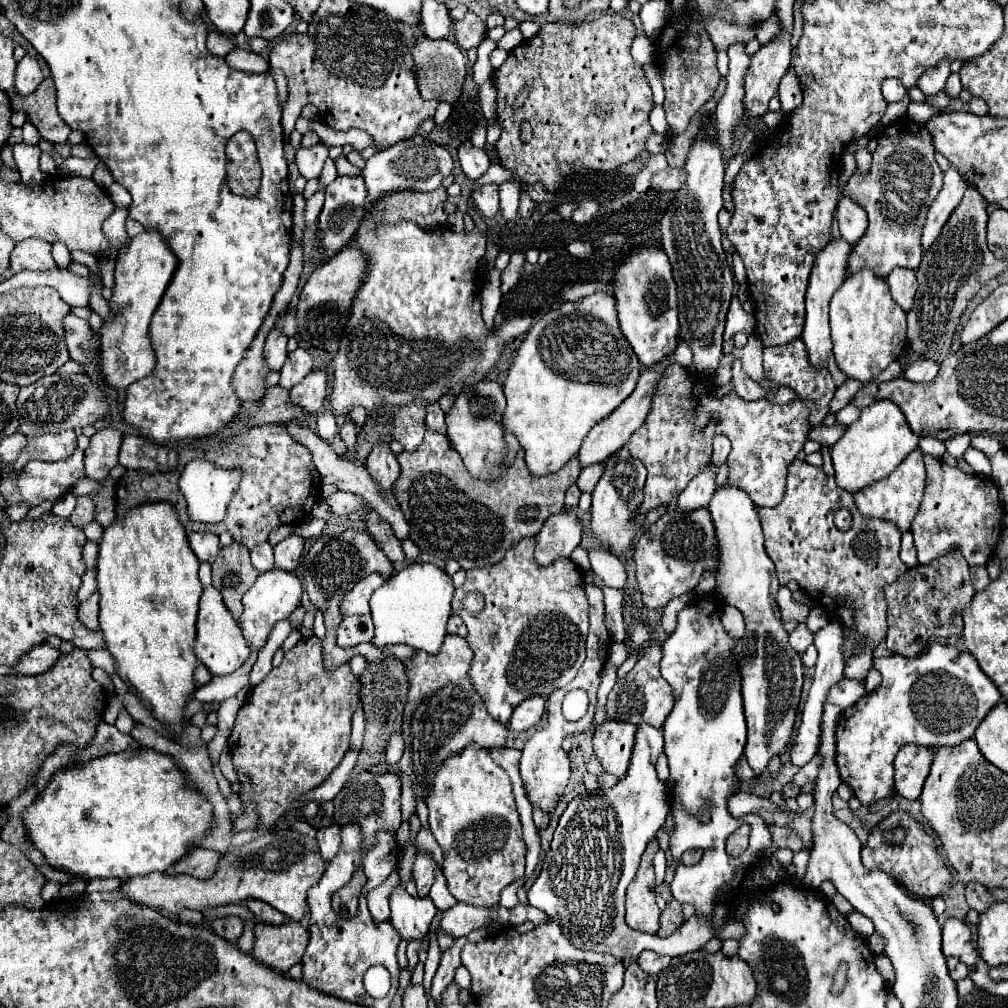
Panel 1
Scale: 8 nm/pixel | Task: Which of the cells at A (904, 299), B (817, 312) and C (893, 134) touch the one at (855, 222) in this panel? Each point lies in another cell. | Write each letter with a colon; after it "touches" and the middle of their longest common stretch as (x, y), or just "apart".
A: apart
B: touches (846, 241)
C: touches (866, 214)

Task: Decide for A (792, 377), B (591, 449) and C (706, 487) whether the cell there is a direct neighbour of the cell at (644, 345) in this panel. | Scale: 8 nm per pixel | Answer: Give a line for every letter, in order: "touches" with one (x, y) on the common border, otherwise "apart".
A: apart
B: touches (663, 360)
C: apart

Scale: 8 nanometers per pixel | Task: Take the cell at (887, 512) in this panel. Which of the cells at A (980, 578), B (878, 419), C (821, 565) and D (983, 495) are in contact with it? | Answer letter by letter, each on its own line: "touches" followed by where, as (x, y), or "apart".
A: apart
B: touches (889, 474)
C: touches (875, 518)
D: touches (923, 492)

